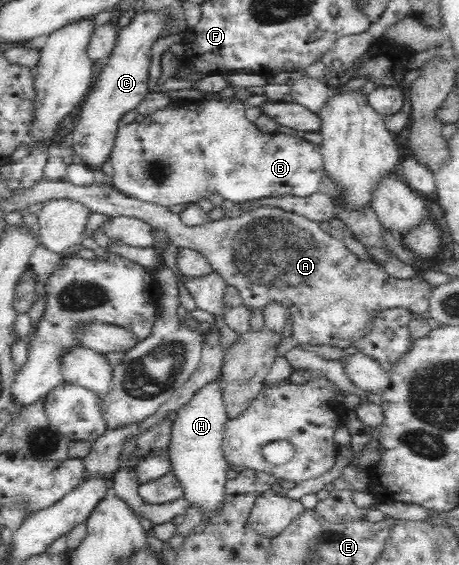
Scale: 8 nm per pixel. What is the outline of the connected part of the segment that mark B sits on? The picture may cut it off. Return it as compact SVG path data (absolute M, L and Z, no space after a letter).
M236 95L230 98L223 99L204 99L200 101L182 102L170 101L164 108L159 108L156 112L144 117L141 123L126 124L117 129L115 143L111 148L109 159L112 162L113 174L111 175L111 184L122 194L130 198L137 198L138 200L159 204L160 206L169 207L172 204L184 203L186 205L196 203L201 196L209 196L212 193L219 192L224 199L232 200L232 202L239 203L246 200L257 200L261 198L268 198L268 196L307 196L313 195L320 191L322 176L324 176L323 156L321 155L321 147L314 143L306 141L299 132L296 136L288 136L280 132L263 134L256 129L256 125L246 118L246 104Z

